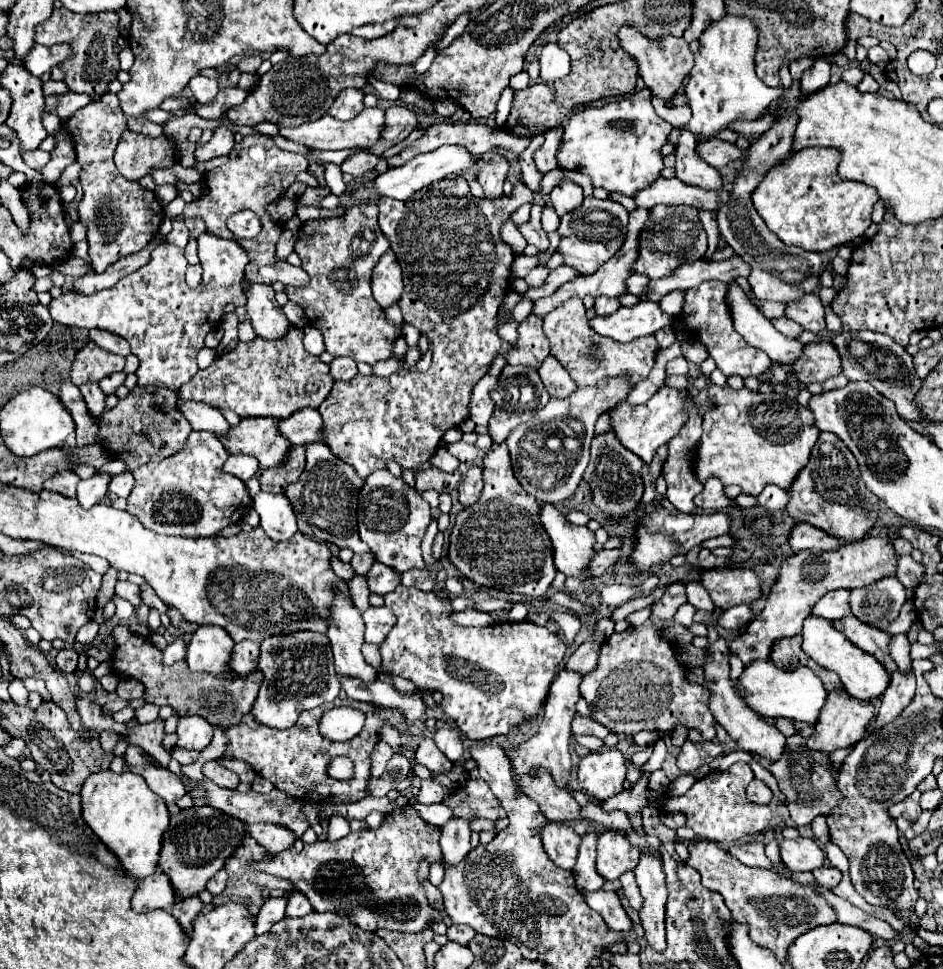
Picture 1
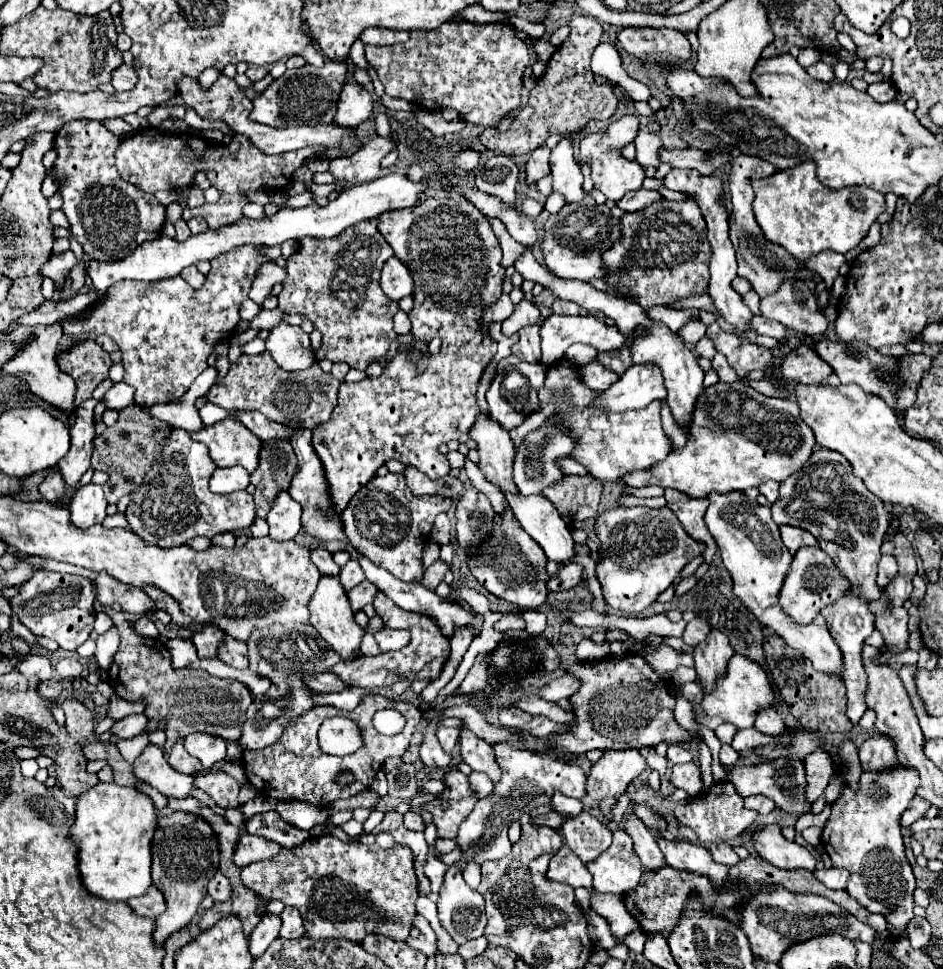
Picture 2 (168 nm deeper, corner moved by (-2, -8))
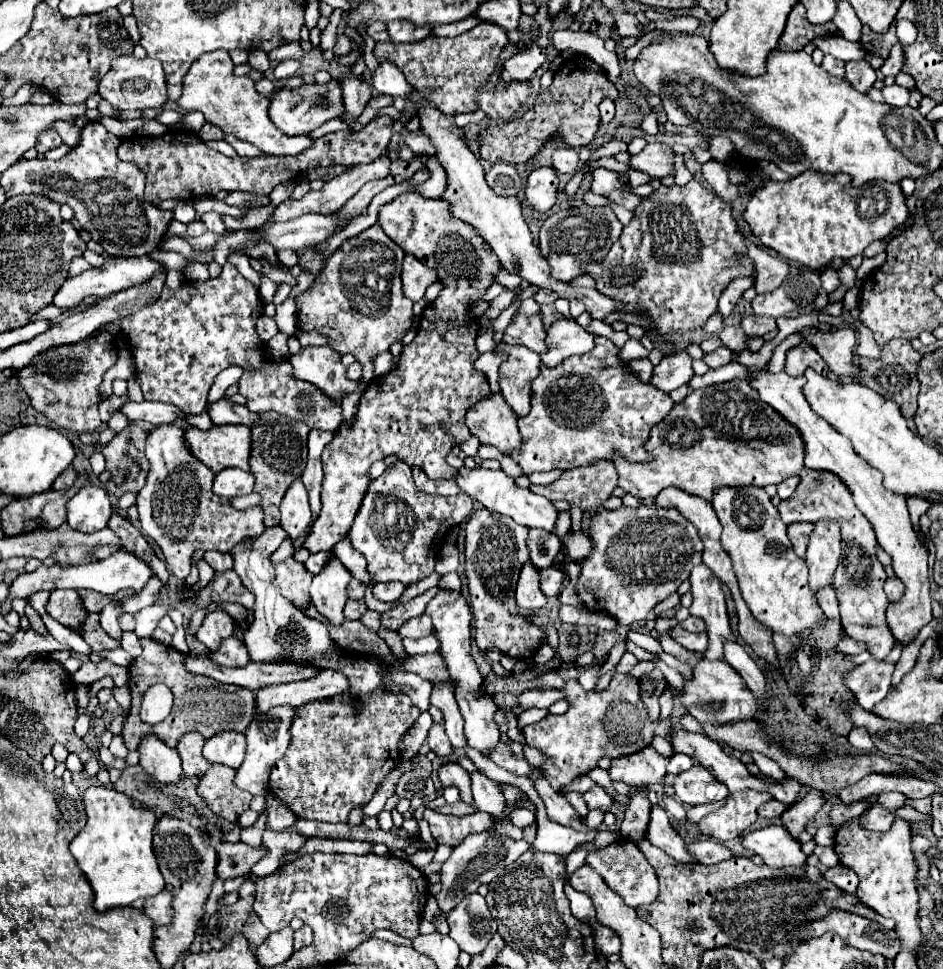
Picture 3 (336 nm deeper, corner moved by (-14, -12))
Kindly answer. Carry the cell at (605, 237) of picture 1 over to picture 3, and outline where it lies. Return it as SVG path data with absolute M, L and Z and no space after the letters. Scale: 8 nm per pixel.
M579 206L579 208L569 208L569 210L559 210L551 214L541 230L539 230L539 250L541 256L549 262L551 266L551 276L561 282L569 282L575 276L581 274L581 268L589 262L599 262L603 256L607 256L611 244L615 238L621 234L621 222L613 214L613 210L601 206Z

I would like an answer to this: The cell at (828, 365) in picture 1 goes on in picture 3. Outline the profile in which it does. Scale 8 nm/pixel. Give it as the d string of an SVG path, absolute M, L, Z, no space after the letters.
M801 342L793 348L787 350L787 358L785 358L785 372L789 376L803 376L805 368L813 368L819 374L827 374L829 368L825 364L825 360L819 356L819 352L809 344L809 342Z

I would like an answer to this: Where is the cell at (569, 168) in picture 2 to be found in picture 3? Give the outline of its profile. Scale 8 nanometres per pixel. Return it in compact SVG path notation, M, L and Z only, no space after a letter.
M557 148L553 150L553 168L561 174L575 174L579 166L579 158L577 158L577 150L575 148Z

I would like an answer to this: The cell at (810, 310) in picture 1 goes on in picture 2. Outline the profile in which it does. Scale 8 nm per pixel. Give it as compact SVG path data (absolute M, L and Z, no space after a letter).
M805 280L783 282L777 294L761 300L761 314L805 336L821 336L827 330L827 320Z

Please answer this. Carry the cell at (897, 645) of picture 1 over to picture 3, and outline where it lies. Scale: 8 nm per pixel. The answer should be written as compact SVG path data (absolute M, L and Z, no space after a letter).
M887 578L887 582L885 582L885 594L887 594L887 598L893 602L895 598L901 598L901 594L903 594L903 584L899 582L899 578Z

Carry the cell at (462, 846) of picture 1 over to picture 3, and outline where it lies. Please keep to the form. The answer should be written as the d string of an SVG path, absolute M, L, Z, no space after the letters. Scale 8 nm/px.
M469 894L467 898L463 898L463 902L455 910L451 910L447 922L449 922L449 936L459 944L463 952L483 952L491 936L497 932L497 922L491 918L491 912L481 894Z

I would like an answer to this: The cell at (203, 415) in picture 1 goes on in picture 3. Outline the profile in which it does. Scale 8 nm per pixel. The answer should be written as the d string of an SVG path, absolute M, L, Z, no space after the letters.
M127 402L121 412L127 416L127 420L143 420L155 426L163 422L175 422L177 418L185 416L181 410L175 410L175 406L163 402Z

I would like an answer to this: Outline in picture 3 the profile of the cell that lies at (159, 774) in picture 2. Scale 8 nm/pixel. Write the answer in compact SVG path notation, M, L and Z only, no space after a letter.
M155 734L139 742L139 766L163 784L175 784L181 774L181 762L175 748L165 746Z

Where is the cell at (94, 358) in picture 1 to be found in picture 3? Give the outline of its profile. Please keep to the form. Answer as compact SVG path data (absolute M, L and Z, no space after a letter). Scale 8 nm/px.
M99 330L91 334L91 338L65 344L45 350L37 354L31 364L17 372L19 384L27 392L31 406L53 420L59 428L75 430L75 432L93 432L103 426L97 406L99 406L99 384L103 374L117 362L117 346L115 338L107 330Z

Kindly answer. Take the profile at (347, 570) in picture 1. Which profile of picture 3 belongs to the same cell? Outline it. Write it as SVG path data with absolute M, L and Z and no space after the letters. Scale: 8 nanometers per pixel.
M321 552L321 554L311 554L309 558L307 558L307 562L303 564L303 566L307 566L307 570L311 572L311 574L317 574L321 568L323 568L323 564L327 562L327 558L331 556L331 552Z

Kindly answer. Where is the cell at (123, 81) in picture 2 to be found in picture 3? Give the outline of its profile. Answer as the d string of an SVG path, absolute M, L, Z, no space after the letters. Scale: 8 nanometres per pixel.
M121 56L111 62L109 72L99 80L97 94L107 100L117 110L145 110L145 108L163 108L169 102L165 72L159 60L143 58L137 60L133 56Z

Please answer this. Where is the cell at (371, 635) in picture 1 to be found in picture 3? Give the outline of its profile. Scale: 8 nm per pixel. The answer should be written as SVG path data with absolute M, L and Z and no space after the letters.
M431 634L431 636L425 636L425 638L403 638L403 644L405 644L405 650L409 656L415 656L415 654L429 654L429 652L437 652L439 650L439 640Z

